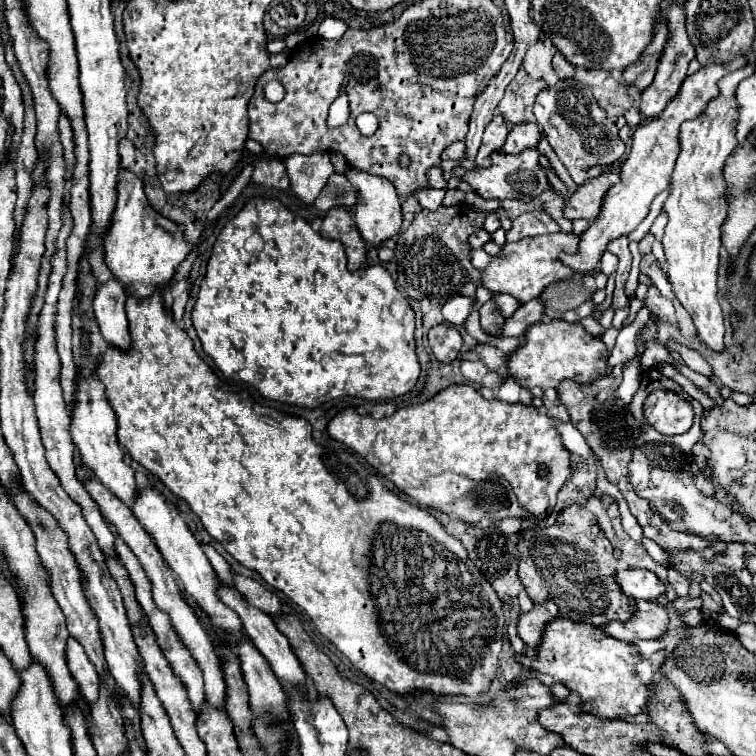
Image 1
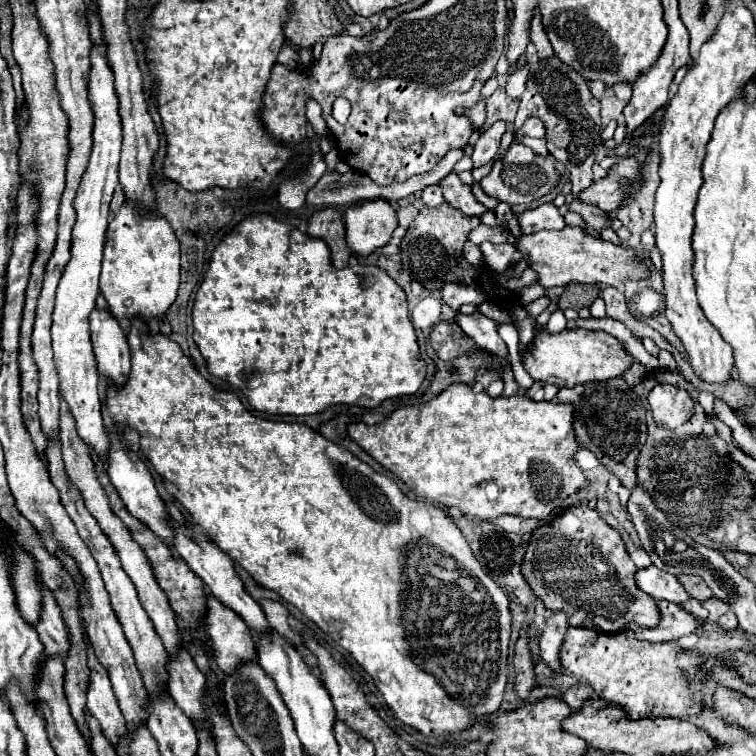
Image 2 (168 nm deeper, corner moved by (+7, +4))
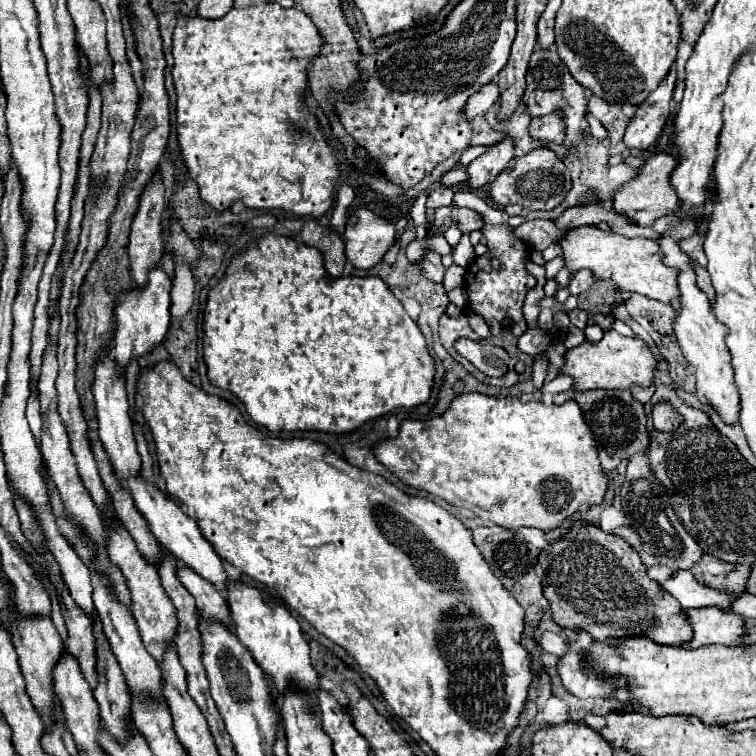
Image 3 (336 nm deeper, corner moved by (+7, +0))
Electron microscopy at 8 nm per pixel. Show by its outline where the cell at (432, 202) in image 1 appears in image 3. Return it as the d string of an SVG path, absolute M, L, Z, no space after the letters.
M437 187L431 191L429 199L427 199L427 207L431 209L439 209L443 205L453 205L453 189L451 187Z

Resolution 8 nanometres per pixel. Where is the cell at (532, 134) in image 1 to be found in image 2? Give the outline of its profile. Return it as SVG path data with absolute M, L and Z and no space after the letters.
M531 117L531 119L527 119L525 123L523 123L523 127L515 133L515 139L521 139L521 137L525 137L525 135L529 135L529 137L545 137L545 125L541 123L541 119L537 119L537 117Z

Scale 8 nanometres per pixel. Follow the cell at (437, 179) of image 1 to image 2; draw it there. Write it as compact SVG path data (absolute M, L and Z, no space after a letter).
M449 173L447 177L443 177L439 185L443 187L445 201L449 205L457 207L459 211L463 211L467 215L481 215L485 211L485 205L475 199L471 187L461 183L461 179L455 173Z

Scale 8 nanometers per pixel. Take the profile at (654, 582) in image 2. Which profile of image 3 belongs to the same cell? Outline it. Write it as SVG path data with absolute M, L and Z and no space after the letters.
M677 571L669 579L659 581L659 587L675 597L683 609L699 609L699 607L729 607L729 603L735 599L729 593L703 587L695 581L695 577L689 571Z

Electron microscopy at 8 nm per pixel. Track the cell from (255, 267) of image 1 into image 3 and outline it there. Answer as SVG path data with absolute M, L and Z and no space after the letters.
M265 233L255 241L255 245L247 245L243 251L233 255L225 275L221 281L209 291L207 305L203 311L203 359L207 363L207 375L209 381L215 387L227 389L233 395L237 395L245 407L249 417L257 423L267 427L269 431L295 431L295 429L321 429L329 433L345 433L353 431L367 419L381 417L389 413L393 407L415 407L421 403L427 403L433 387L433 375L435 375L435 363L429 355L427 343L415 321L405 313L401 301L391 293L385 281L379 277L329 277L329 273L323 267L323 255L317 251L317 247L309 247L305 243L295 243L289 237Z

